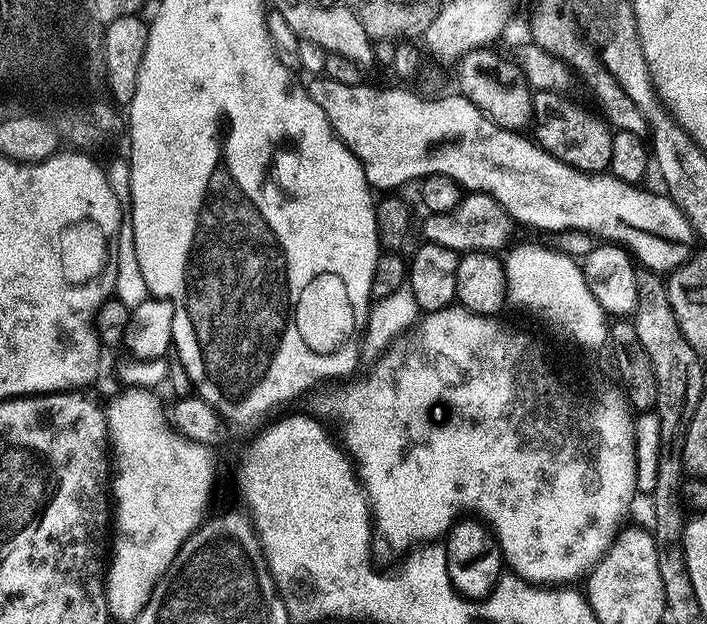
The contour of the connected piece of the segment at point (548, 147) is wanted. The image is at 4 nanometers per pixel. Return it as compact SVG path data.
M536 92L533 95L530 132L535 143L554 158L578 170L591 173L605 171L610 162L613 129L564 99L558 92Z

